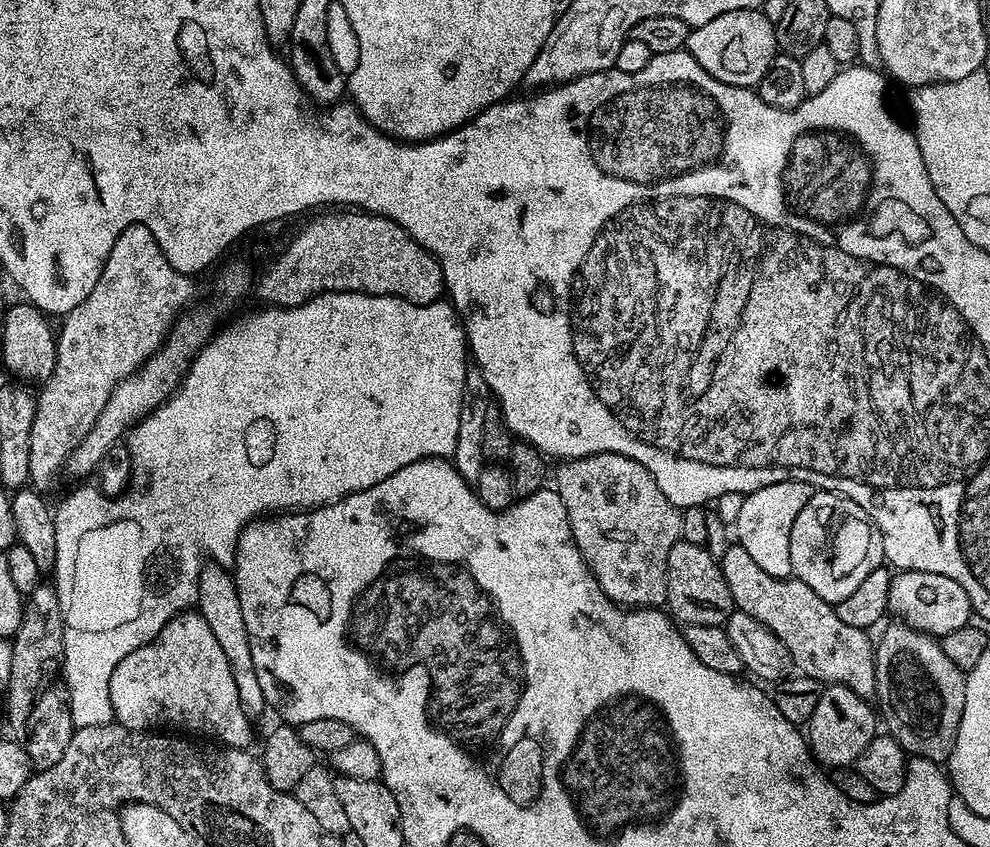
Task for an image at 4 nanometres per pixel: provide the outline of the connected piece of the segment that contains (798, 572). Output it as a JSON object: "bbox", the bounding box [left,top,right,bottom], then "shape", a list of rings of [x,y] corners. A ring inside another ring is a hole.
{"bbox":[790,491,885,606],"shape":[[[817,491],[810,502],[802,506],[802,514],[794,518],[794,530],[790,530],[790,562],[795,579],[806,582],[806,586],[810,586],[818,598],[835,606],[853,594],[871,571],[885,563],[884,540],[862,506],[836,492]]]}

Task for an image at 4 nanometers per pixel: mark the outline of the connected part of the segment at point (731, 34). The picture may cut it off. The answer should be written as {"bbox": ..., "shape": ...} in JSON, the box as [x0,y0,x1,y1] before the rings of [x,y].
{"bbox":[686,8,778,89],"shape":[[[747,8],[718,14],[718,18],[710,18],[710,22],[689,31],[686,50],[696,59],[698,66],[714,78],[730,86],[755,89],[778,55],[776,26],[773,17],[766,13],[758,8]]]}

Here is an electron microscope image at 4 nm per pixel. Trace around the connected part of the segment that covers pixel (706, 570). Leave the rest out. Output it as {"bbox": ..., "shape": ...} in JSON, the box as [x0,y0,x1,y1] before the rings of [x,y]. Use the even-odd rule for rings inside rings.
{"bbox":[666,538,734,626],"shape":[[[682,538],[670,546],[670,558],[666,558],[666,608],[673,621],[681,625],[724,626],[734,610],[730,586],[726,586],[720,561],[715,555],[712,557],[708,550],[705,545],[686,542]]]}

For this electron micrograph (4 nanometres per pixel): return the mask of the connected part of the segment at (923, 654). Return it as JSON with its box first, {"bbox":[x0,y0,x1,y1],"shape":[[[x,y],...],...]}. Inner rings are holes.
{"bbox":[874,622,966,761],"shape":[[[903,622],[895,623],[874,644],[875,703],[883,727],[888,727],[887,735],[893,736],[909,757],[947,761],[966,706],[966,674],[942,654],[937,637]]]}

